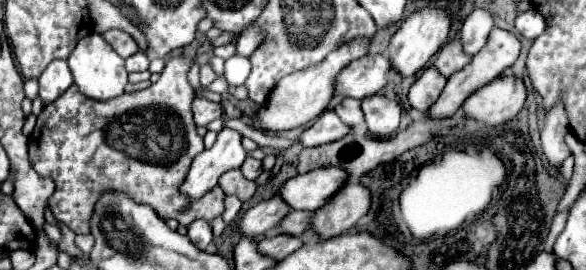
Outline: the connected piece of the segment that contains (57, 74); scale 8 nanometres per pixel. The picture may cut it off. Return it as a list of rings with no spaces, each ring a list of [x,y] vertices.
[[[67,60],[51,62],[45,68],[45,72],[39,76],[39,96],[43,104],[59,98],[71,84],[73,84],[73,76],[67,66]]]

